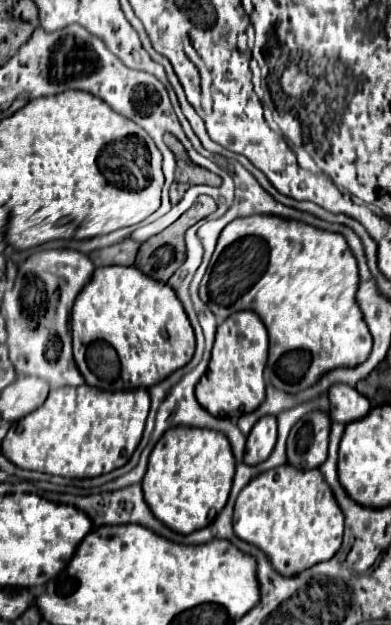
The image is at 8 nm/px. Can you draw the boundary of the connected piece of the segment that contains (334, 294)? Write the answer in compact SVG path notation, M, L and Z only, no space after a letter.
M273 215L243 217L221 231L211 263L211 279L201 281L199 287L203 303L213 311L219 323L239 311L253 311L261 317L269 333L269 361L265 375L275 389L295 395L313 387L321 375L331 369L357 367L367 361L371 353L371 333L355 301L359 283L357 261L351 251L347 251L347 243L339 233L319 231Z

